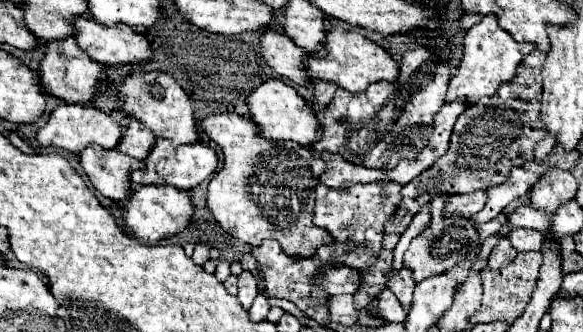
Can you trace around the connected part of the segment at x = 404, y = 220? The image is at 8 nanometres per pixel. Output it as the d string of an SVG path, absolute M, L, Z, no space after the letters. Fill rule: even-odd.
M534 49L517 67L515 77L501 85L493 97L485 97L485 101L479 101L473 105L473 109L467 109L461 113L453 127L449 155L435 161L433 167L425 169L421 177L415 177L409 181L409 185L403 187L405 197L405 209L397 213L397 221L389 221L385 225L385 251L381 253L381 265L373 265L373 269L365 269L361 273L361 289L355 293L357 305L365 305L369 299L369 293L377 293L381 285L385 285L385 269L391 265L393 249L399 241L399 235L407 229L409 221L417 211L421 211L423 205L427 205L435 195L441 193L473 193L477 189L489 189L495 185L501 185L509 179L511 169L521 167L525 161L533 159L533 147L537 141L545 137L545 129L541 129L541 89L543 89L543 77L541 67L546 59L546 53Z

